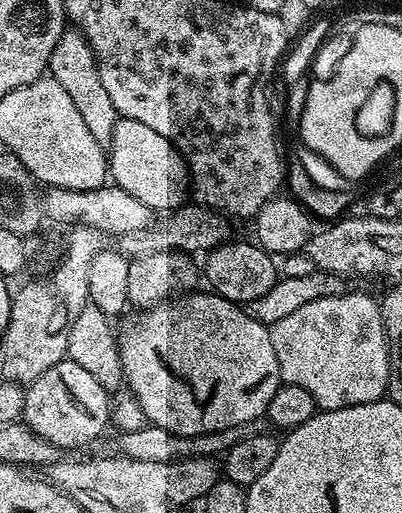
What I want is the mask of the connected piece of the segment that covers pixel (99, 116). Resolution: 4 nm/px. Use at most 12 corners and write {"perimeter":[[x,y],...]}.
{"perimeter":[[60,35],[48,73],[68,91],[96,143],[109,147],[119,115],[92,47]]}

